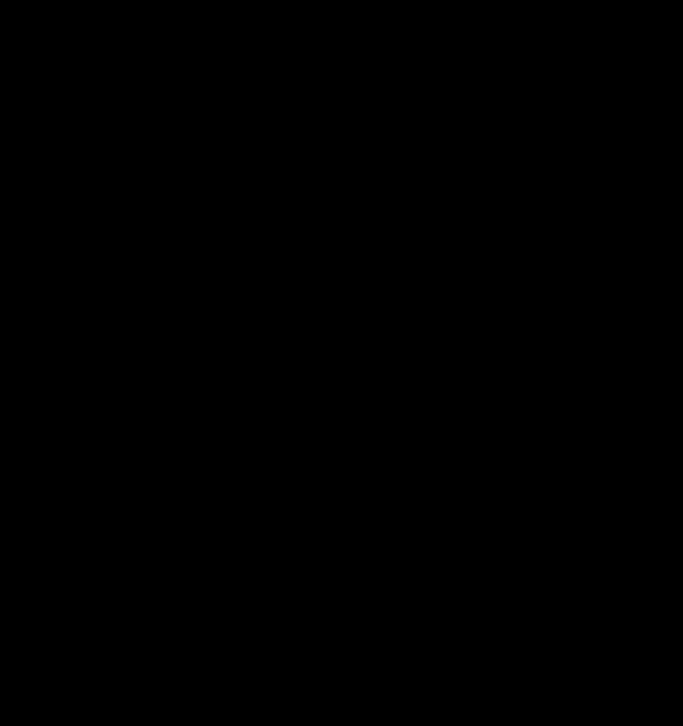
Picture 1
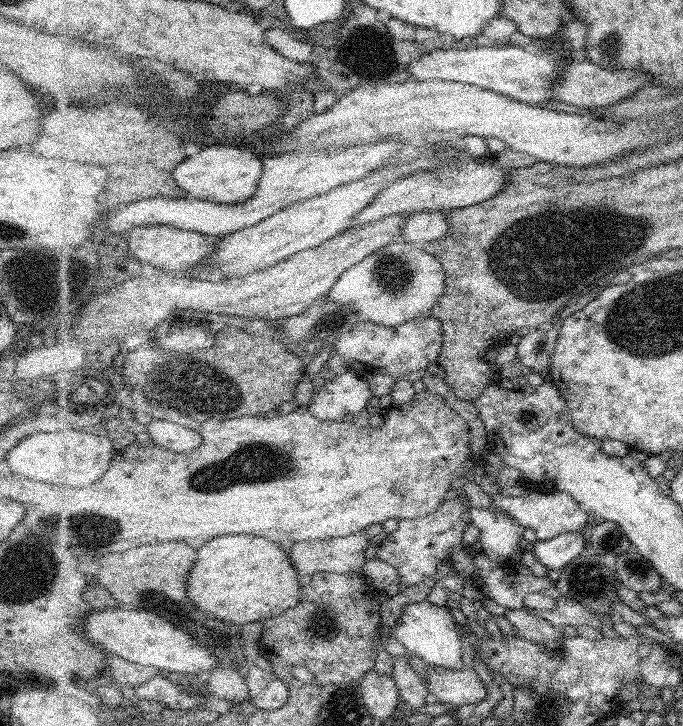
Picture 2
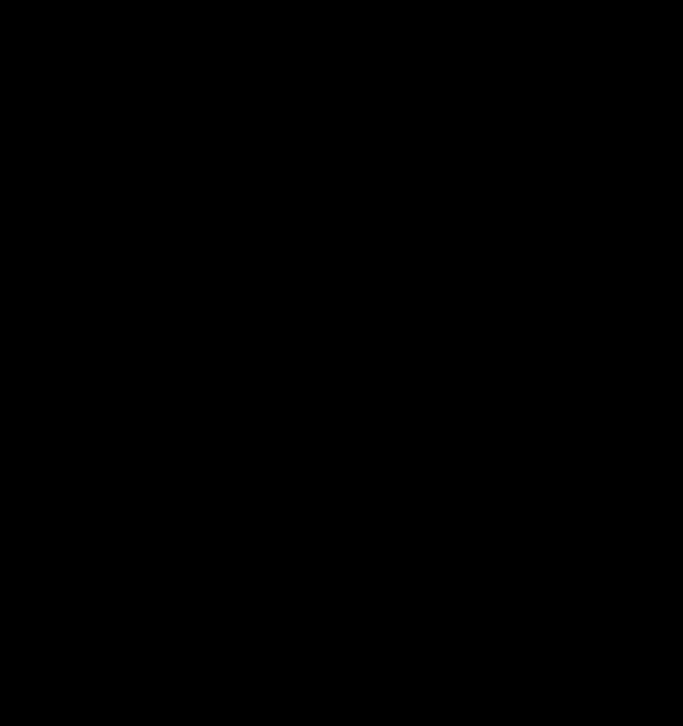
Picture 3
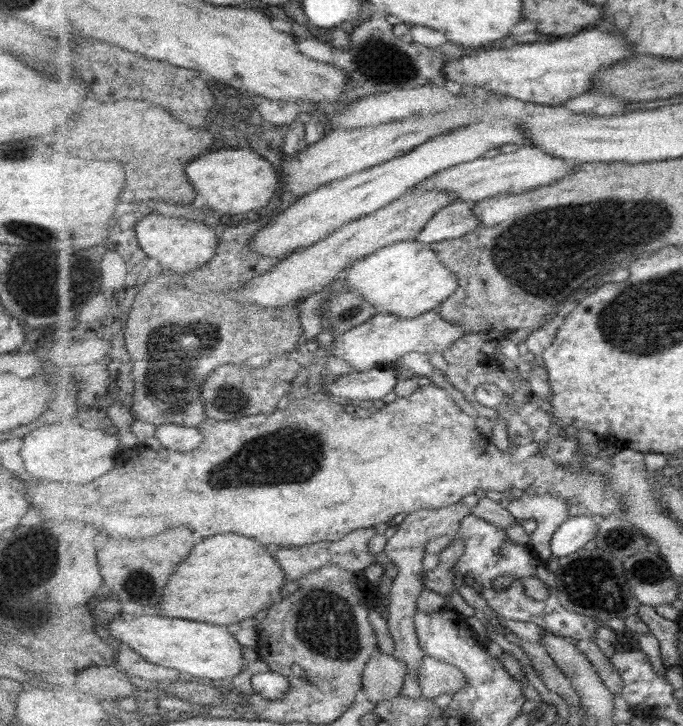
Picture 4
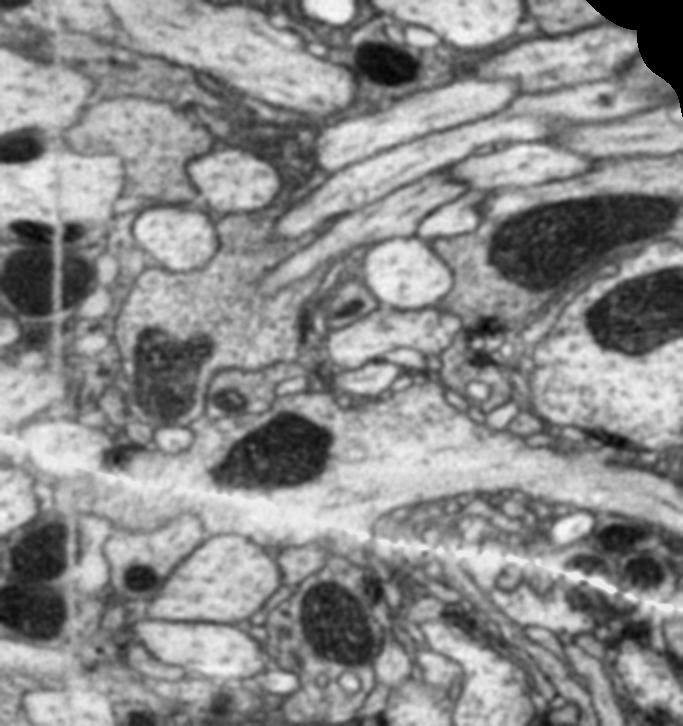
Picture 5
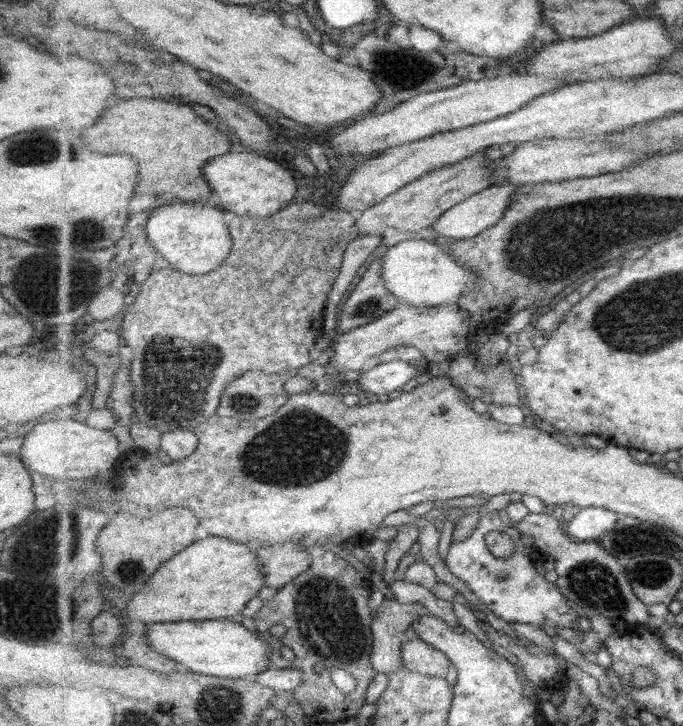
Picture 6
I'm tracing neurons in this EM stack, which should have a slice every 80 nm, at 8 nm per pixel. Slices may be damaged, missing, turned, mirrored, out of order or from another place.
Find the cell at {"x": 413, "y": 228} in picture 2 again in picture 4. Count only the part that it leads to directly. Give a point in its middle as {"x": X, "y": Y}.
{"x": 457, "y": 220}

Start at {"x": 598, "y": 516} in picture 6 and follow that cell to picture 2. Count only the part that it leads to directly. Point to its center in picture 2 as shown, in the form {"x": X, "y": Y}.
{"x": 556, "y": 555}

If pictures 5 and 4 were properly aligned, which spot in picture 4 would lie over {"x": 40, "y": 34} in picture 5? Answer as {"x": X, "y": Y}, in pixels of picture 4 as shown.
{"x": 47, "y": 36}

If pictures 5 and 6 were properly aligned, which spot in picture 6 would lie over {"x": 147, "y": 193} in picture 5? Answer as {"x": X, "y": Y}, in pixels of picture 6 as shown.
{"x": 154, "y": 195}

